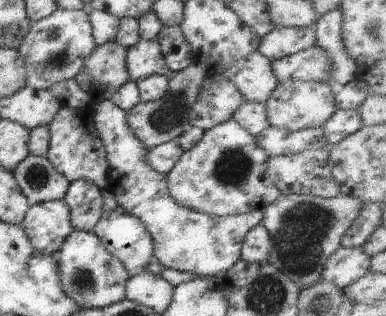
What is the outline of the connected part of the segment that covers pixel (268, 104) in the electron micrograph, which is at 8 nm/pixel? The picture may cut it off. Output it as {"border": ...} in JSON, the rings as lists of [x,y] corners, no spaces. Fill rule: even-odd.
{"border":[[[286,80],[278,82],[272,96],[263,103],[266,109],[266,118],[271,127],[299,131],[314,127],[322,127],[324,122],[332,118],[337,111],[333,85],[314,80]]]}

